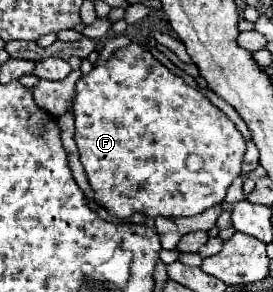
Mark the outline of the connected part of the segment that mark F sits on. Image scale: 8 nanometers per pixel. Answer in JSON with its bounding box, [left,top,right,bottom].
[72,44,246,218]

